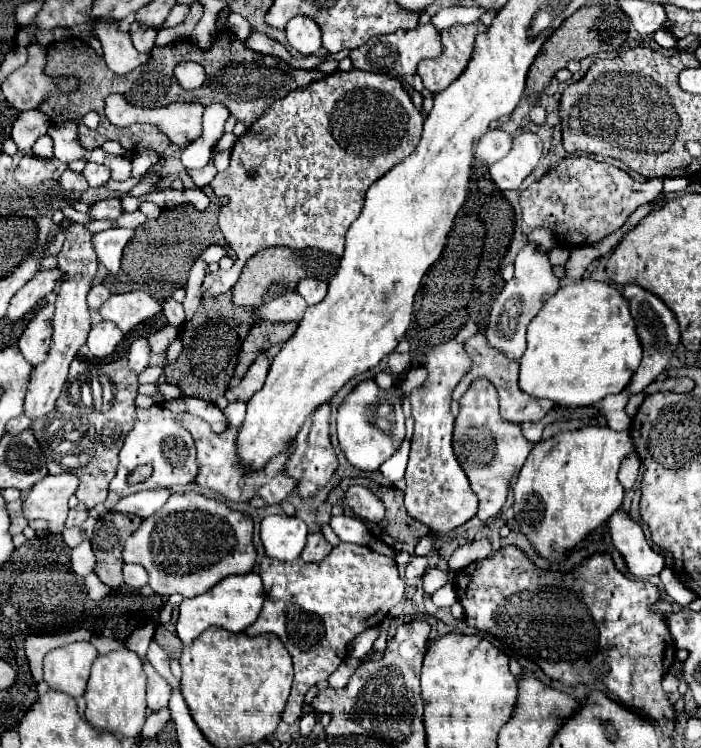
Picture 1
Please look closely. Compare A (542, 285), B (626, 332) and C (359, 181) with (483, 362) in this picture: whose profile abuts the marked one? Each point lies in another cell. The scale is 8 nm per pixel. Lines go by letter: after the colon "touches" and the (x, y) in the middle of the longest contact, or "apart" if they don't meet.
A: touches (498, 349)
B: touches (531, 394)
C: apart

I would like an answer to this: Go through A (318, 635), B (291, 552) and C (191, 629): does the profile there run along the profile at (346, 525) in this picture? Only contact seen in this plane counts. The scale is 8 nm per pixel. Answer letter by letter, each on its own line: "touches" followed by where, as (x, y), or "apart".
A: touches (354, 543)
B: apart
C: apart

